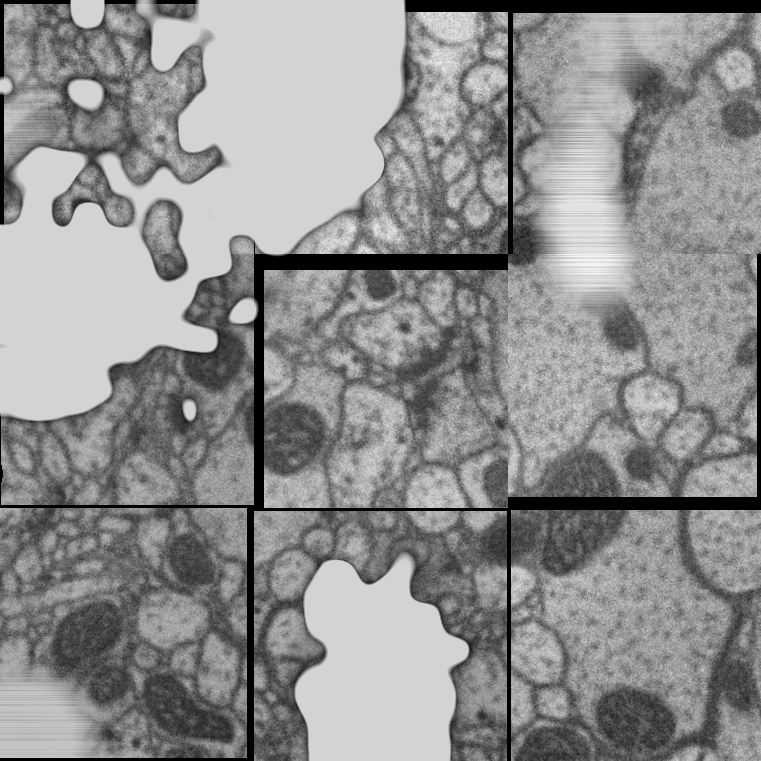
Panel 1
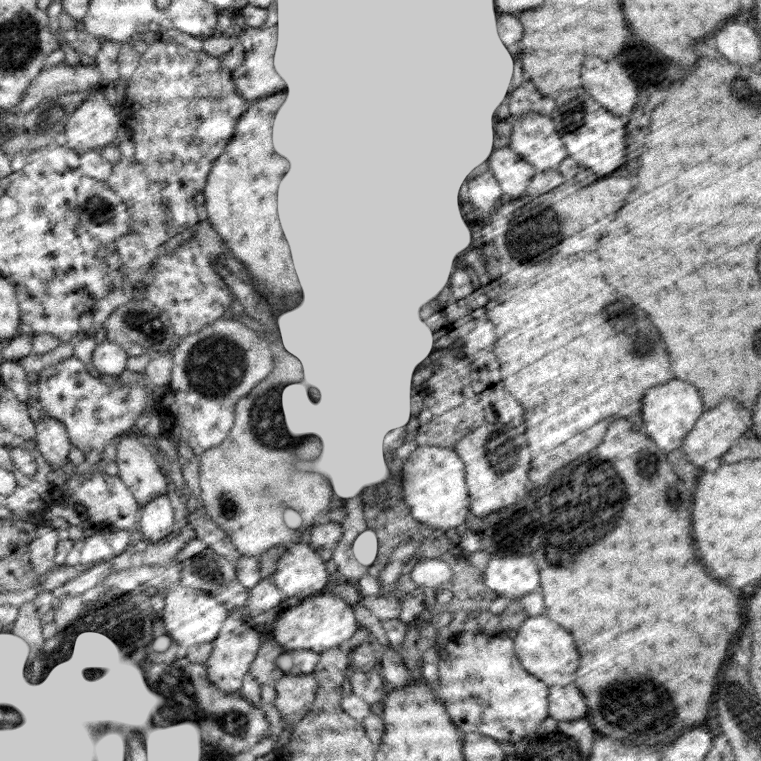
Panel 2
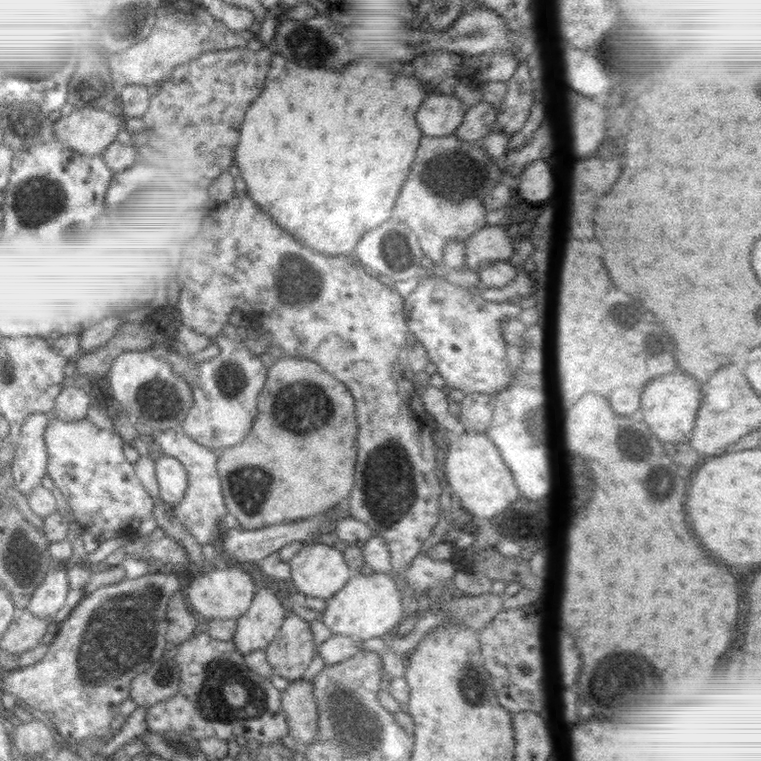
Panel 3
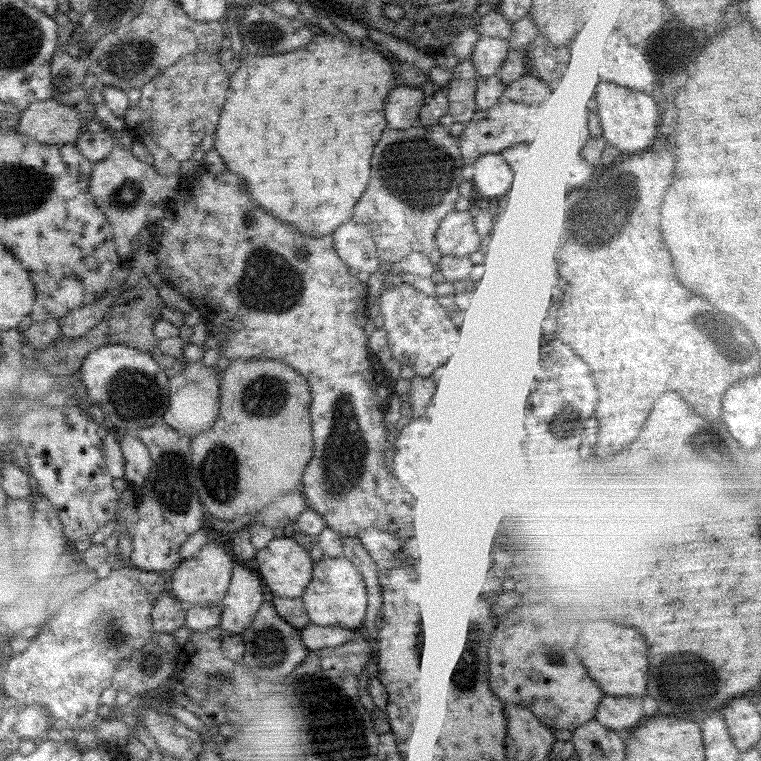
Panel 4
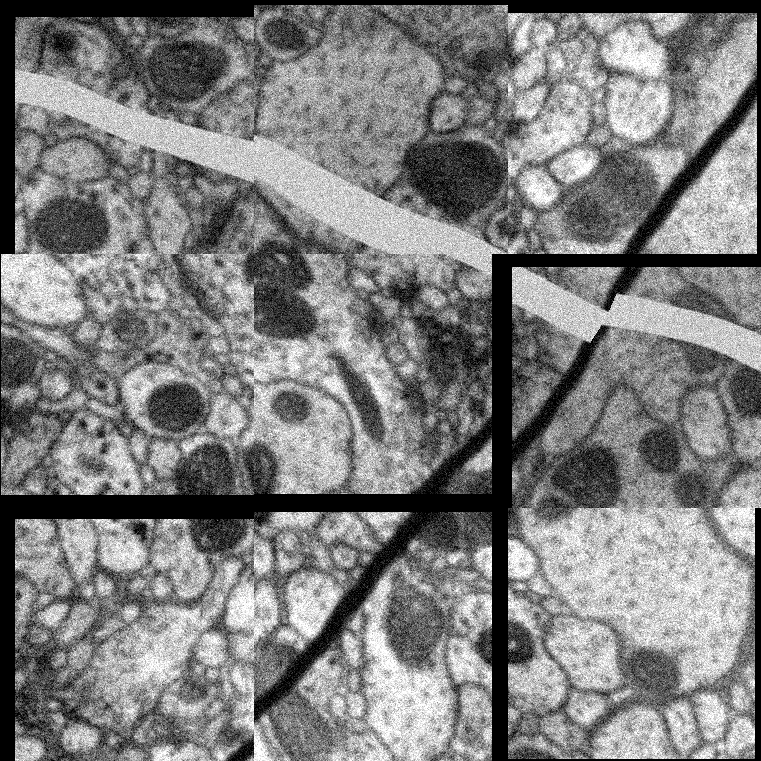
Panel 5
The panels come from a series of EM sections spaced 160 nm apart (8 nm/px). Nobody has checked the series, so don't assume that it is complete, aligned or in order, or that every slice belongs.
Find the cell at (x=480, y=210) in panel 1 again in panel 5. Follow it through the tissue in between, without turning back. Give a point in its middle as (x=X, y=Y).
(x=541, y=191)

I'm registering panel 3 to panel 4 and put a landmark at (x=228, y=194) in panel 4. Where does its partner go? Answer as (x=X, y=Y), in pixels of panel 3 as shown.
(x=258, y=198)

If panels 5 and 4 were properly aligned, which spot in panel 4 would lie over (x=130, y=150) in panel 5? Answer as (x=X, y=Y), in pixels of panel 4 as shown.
(x=95, y=111)

